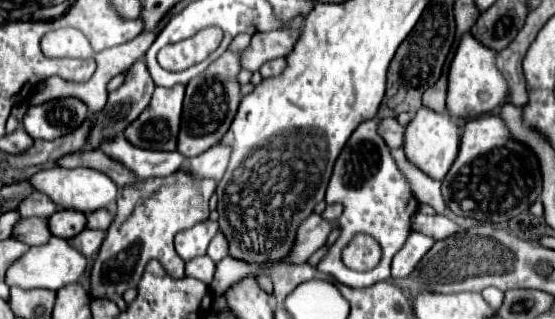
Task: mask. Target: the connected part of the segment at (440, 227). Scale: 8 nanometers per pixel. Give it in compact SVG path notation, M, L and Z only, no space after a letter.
M417 212L417 216L413 218L413 230L421 232L433 240L445 240L455 234L455 222L439 216L439 214L425 216L425 214Z

